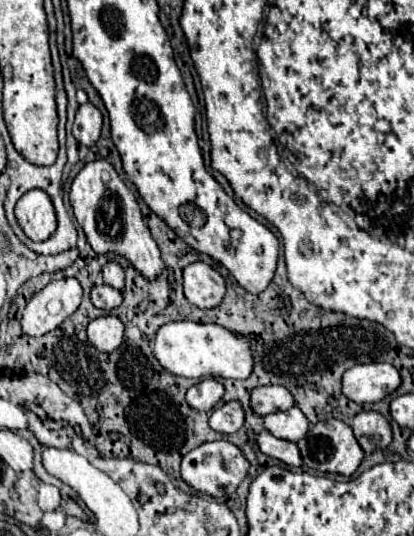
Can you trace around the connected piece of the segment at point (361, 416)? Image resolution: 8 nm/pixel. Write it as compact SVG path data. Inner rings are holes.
M377 411L357 413L351 427L357 443L365 453L373 453L375 449L385 449L391 443L391 425Z

